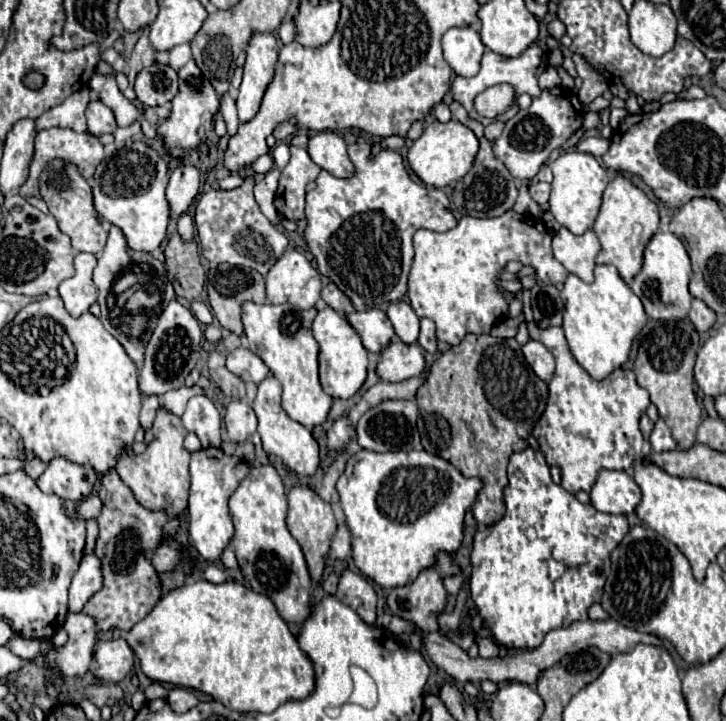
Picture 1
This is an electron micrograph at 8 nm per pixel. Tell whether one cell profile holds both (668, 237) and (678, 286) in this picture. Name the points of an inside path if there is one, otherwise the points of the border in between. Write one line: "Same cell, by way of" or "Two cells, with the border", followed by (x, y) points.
Same cell, by way of (678, 262)

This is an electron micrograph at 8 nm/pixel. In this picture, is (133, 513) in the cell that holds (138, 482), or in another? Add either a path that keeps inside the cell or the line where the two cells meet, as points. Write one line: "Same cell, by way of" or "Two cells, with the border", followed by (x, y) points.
Two cells, with the border (116, 469), (120, 478), (122, 478), (122, 482), (134, 493), (138, 504), (141, 504), (148, 510), (162, 512)

